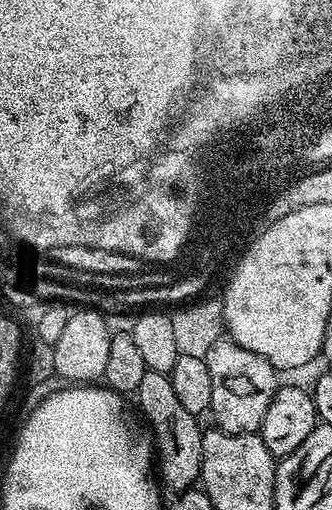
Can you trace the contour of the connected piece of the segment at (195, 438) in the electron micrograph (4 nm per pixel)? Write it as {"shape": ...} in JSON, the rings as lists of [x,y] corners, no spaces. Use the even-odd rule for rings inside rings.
{"shape":[[[147,372],[140,379],[140,387],[136,394],[138,409],[150,420],[154,428],[156,449],[156,469],[162,472],[161,484],[173,491],[185,491],[202,476],[202,435],[203,426],[198,426],[199,418],[195,414],[184,411],[169,376],[164,373]]]}

